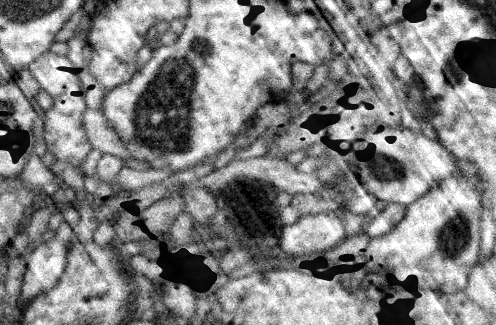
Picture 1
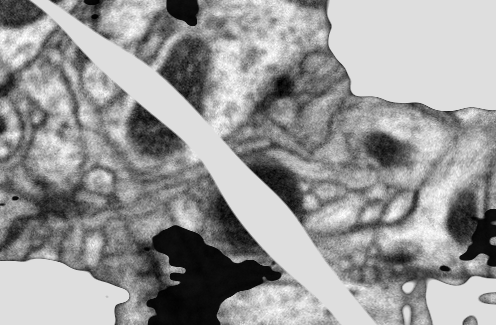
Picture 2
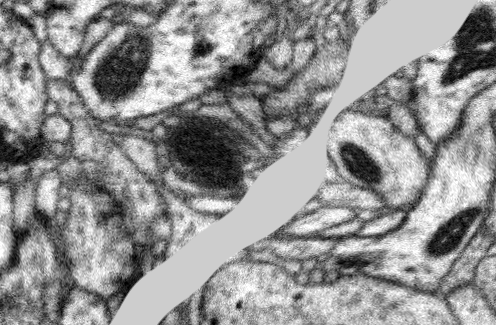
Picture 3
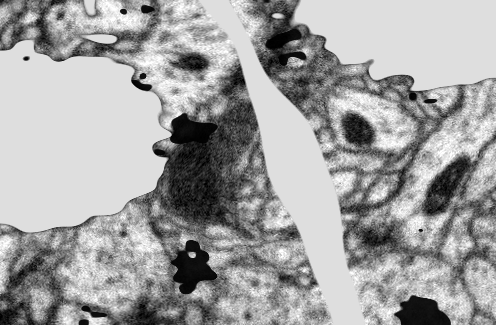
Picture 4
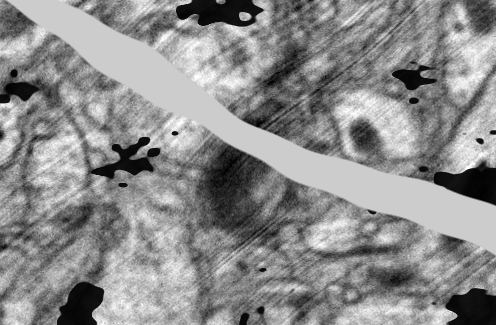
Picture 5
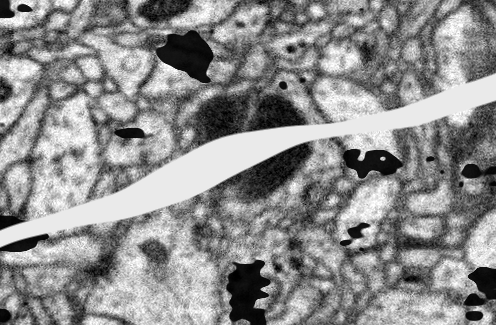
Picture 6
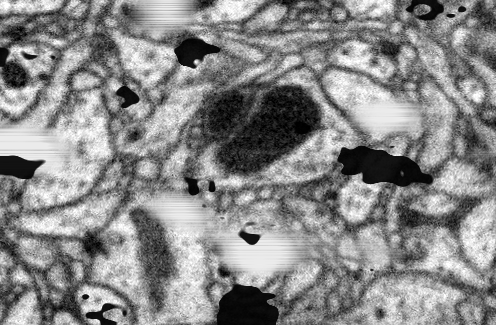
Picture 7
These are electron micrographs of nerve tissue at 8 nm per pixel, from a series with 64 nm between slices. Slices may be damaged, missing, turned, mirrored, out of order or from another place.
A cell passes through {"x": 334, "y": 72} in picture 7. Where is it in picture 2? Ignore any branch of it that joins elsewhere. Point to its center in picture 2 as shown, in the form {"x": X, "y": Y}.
{"x": 406, "y": 143}

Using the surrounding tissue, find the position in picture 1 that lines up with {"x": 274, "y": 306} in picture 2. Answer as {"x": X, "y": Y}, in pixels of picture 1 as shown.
{"x": 292, "y": 296}

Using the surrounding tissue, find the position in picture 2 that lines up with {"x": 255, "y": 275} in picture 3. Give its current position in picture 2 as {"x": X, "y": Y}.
{"x": 276, "y": 296}

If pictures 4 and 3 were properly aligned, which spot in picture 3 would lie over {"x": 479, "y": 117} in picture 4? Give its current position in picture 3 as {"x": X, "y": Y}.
{"x": 471, "y": 140}

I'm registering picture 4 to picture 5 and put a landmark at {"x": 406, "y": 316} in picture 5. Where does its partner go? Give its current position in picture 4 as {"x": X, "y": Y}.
{"x": 395, "y": 271}

